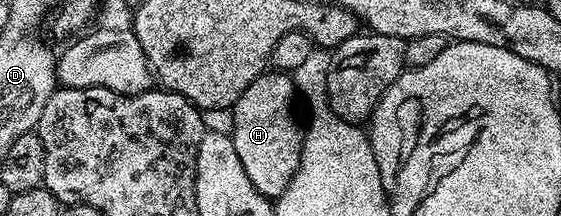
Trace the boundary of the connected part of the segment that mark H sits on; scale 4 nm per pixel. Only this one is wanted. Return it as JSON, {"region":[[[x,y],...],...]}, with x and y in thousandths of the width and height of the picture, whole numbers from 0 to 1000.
{"region":[[[481,319],[456,356],[456,375],[449,375],[449,394],[435,412],[435,431],[428,431],[414,500],[417,519],[414,639],[421,671],[421,727],[428,727],[435,801],[442,801],[442,829],[456,856],[460,889],[476,912],[503,912],[512,898],[520,819],[531,796],[538,741],[542,625],[535,588],[531,606],[529,579],[524,574],[524,532],[517,519],[524,495],[524,440],[528,444],[528,407],[522,361],[494,319]]]}

